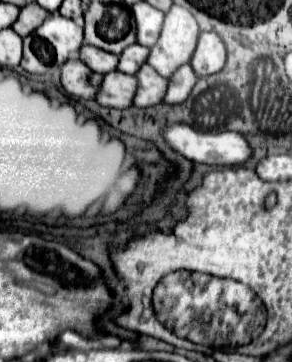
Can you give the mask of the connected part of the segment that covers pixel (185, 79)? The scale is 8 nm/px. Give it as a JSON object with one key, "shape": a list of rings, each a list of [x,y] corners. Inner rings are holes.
{"shape":[[[184,64],[184,66],[182,66],[180,70],[176,70],[176,74],[170,78],[168,94],[166,94],[164,102],[168,102],[168,104],[182,104],[182,102],[190,96],[190,92],[192,92],[192,88],[194,88],[196,82],[198,82],[196,72],[192,70],[190,64]]]}

